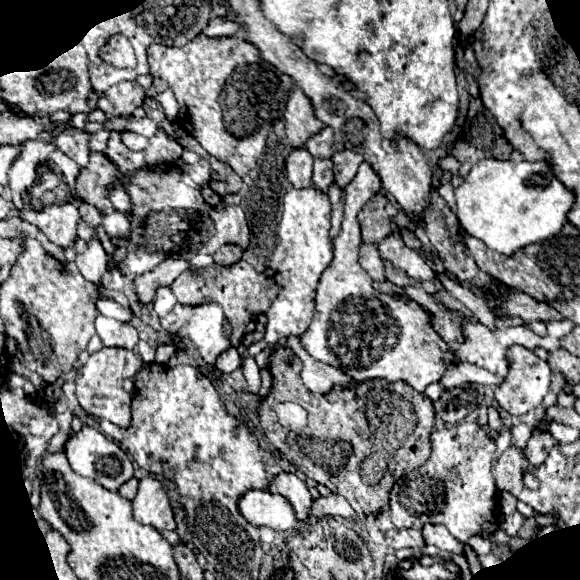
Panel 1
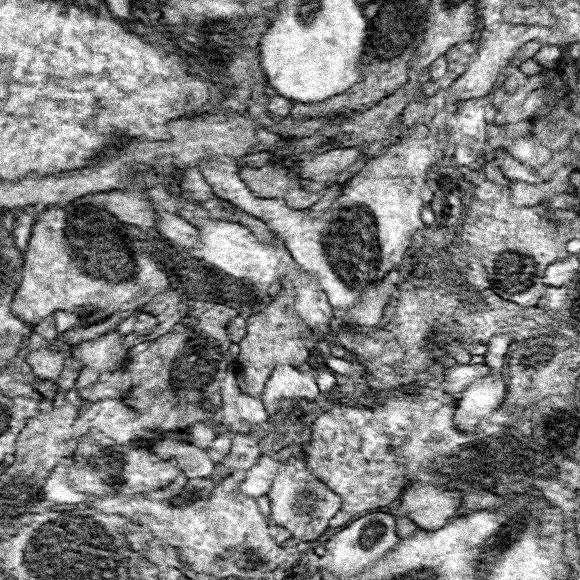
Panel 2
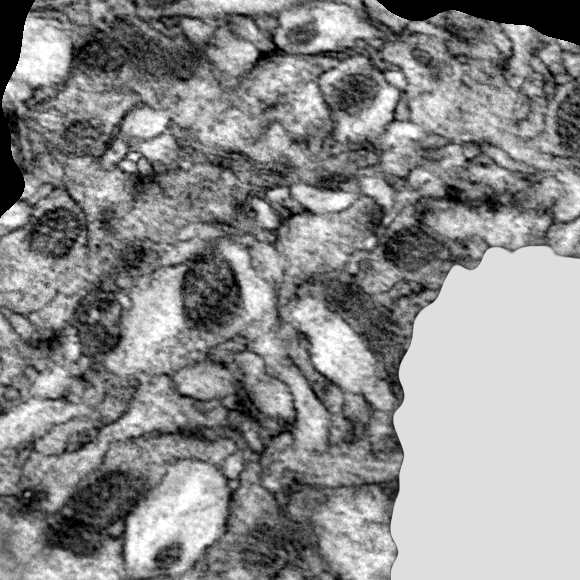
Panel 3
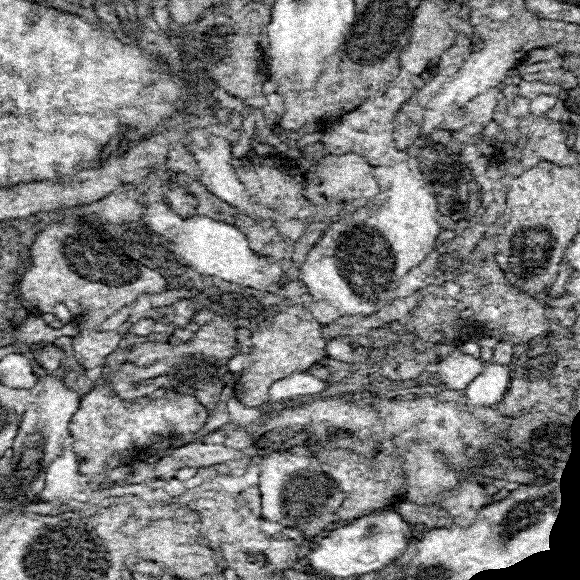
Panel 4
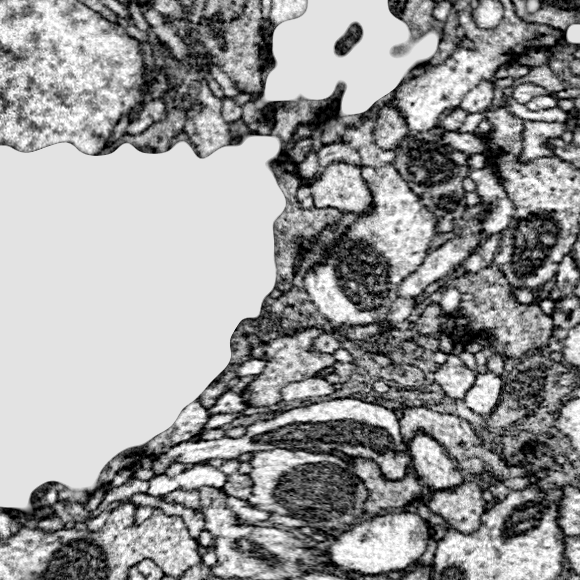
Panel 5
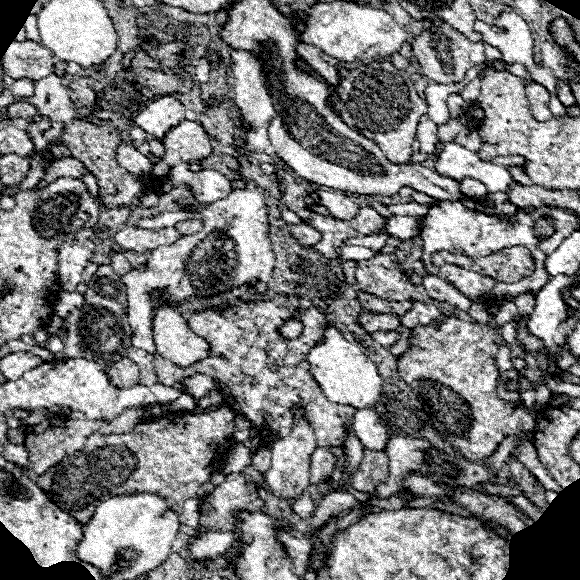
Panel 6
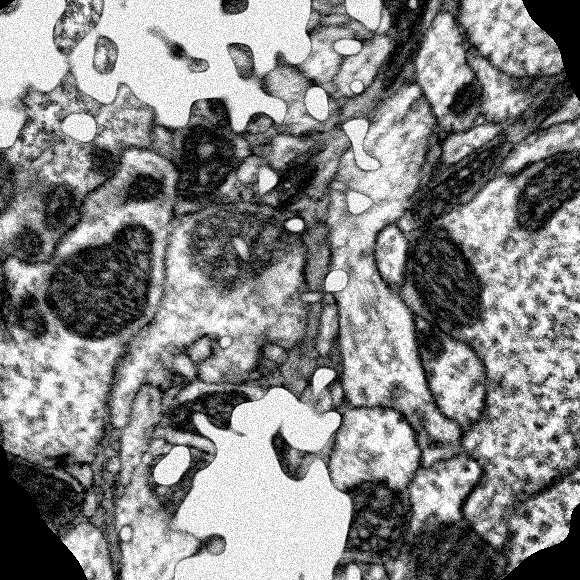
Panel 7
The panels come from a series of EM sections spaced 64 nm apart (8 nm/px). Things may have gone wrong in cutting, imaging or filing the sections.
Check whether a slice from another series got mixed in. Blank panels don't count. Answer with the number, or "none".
7

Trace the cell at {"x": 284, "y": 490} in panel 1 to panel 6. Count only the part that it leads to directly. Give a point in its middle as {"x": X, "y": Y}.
{"x": 189, "y": 139}

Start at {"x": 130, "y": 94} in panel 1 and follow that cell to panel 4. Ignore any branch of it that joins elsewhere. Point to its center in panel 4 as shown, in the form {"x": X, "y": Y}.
{"x": 50, "y": 360}

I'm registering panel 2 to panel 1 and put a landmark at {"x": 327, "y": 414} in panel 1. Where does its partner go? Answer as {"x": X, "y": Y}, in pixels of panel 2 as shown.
{"x": 403, "y": 321}

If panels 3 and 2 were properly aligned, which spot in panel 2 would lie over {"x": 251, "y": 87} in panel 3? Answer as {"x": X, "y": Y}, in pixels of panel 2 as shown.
{"x": 394, "y": 469}

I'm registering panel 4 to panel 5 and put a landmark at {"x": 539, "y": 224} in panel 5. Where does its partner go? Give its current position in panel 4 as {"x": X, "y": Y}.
{"x": 536, "y": 231}

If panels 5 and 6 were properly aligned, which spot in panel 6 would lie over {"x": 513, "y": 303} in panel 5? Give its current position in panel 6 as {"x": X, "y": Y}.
{"x": 96, "y": 173}

